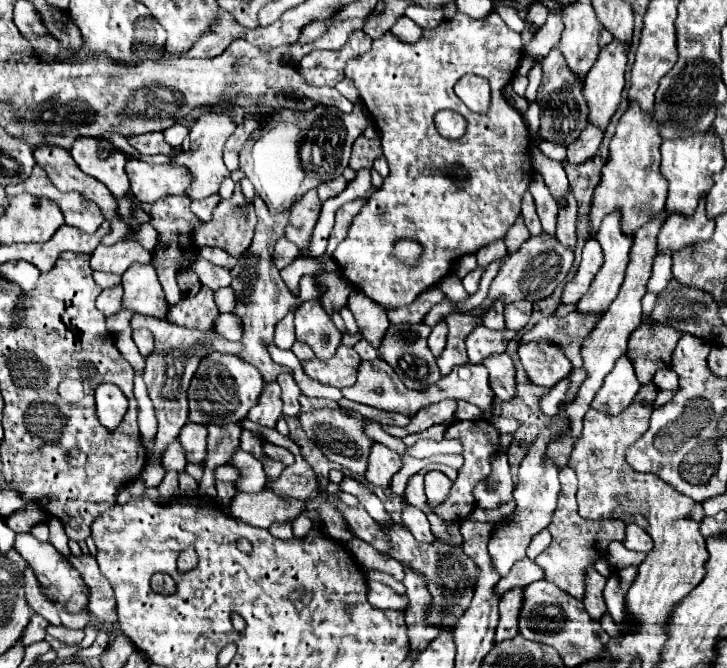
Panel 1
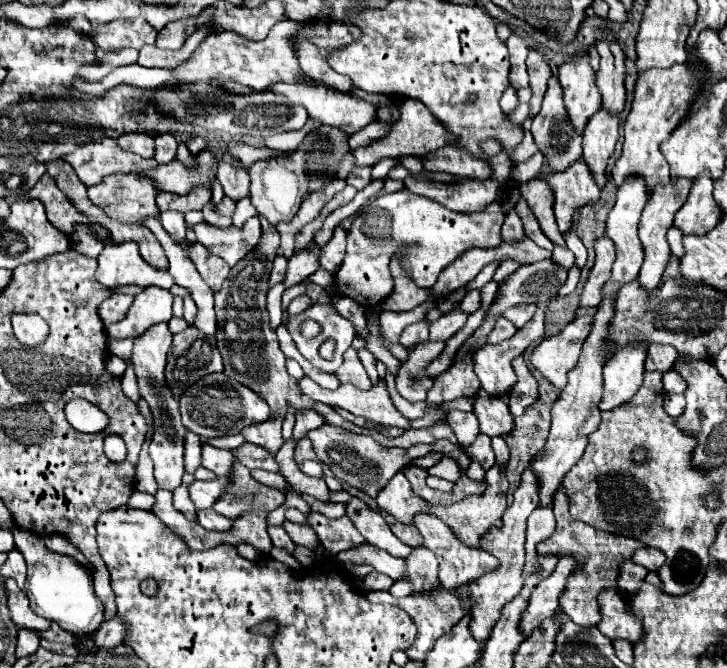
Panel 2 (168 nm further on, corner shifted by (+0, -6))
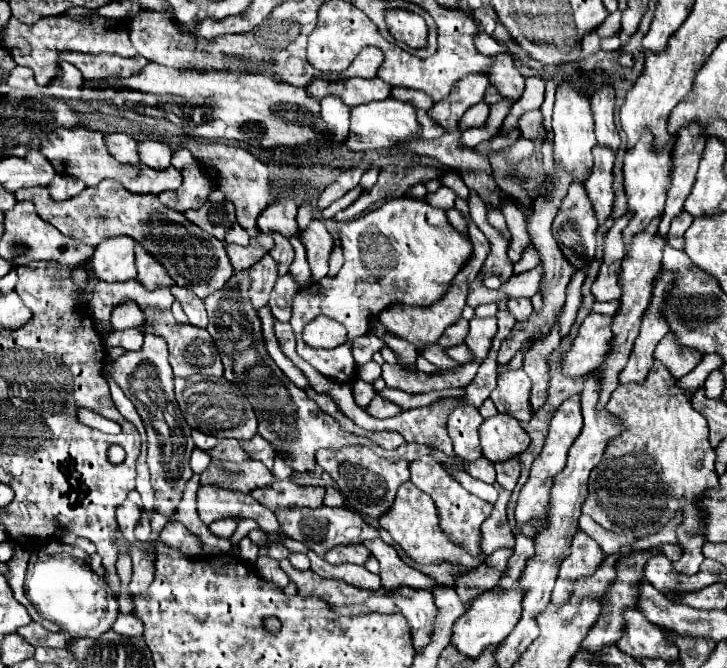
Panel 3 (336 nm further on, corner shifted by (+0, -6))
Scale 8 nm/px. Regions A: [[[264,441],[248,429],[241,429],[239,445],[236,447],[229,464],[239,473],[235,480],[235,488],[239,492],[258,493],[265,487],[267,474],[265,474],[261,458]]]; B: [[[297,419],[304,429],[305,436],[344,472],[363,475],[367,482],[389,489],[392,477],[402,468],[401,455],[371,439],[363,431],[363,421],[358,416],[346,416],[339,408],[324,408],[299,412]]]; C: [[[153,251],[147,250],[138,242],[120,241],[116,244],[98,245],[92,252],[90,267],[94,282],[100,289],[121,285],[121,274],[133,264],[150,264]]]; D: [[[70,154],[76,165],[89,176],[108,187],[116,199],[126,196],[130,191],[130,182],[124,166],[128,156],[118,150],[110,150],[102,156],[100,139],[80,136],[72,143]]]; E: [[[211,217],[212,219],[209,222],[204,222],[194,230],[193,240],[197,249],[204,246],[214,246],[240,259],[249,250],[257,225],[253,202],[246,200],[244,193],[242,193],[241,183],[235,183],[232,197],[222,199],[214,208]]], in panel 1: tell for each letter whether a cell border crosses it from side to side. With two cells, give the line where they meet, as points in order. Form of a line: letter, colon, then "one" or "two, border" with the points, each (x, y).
A: two, border (237, 446), (249, 452), (260, 460)
B: two, border (374, 440), (370, 446), (366, 460), (366, 469), (363, 474)
C: two, border (93, 271), (101, 270), (120, 275)
D: one
E: one

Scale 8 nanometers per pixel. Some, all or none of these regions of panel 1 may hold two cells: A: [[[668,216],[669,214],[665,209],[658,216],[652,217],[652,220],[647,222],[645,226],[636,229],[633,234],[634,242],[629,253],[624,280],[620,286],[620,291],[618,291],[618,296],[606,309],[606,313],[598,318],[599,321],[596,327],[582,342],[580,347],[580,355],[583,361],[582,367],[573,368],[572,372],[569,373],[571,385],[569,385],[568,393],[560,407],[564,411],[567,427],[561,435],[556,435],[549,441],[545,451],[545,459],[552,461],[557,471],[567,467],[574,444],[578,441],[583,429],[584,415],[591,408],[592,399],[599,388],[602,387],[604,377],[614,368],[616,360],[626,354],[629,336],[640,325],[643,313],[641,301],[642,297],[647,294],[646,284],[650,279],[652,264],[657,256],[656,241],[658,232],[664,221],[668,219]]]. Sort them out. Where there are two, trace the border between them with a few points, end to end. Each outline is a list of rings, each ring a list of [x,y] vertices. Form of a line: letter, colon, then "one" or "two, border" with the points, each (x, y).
A: two, border (581, 368), (585, 371), (585, 377), (577, 387), (574, 397), (563, 403)

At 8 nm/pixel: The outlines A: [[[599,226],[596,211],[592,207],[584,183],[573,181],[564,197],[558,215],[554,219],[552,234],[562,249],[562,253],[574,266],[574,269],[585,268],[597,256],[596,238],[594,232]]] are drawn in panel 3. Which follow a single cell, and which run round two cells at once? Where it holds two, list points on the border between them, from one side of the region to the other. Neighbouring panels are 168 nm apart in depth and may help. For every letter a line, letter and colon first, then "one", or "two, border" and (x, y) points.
A: one

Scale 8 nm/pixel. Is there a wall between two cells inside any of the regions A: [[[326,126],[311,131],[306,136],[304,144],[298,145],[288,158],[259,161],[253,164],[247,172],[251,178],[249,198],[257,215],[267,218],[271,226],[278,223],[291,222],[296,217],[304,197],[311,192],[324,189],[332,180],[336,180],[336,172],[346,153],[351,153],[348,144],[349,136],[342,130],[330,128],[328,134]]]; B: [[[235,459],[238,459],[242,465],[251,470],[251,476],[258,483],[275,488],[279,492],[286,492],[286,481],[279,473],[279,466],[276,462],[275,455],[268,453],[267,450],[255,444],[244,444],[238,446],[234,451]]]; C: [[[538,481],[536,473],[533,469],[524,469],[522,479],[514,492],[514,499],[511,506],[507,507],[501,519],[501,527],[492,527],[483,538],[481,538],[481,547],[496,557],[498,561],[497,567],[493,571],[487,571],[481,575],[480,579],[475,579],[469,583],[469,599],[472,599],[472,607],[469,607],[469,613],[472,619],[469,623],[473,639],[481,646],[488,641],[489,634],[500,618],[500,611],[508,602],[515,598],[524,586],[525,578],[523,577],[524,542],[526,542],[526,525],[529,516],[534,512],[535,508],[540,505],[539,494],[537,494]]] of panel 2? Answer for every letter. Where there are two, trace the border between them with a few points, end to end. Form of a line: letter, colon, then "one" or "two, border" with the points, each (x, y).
A: one
B: two, border (251, 471), (256, 468), (278, 471)
C: one

